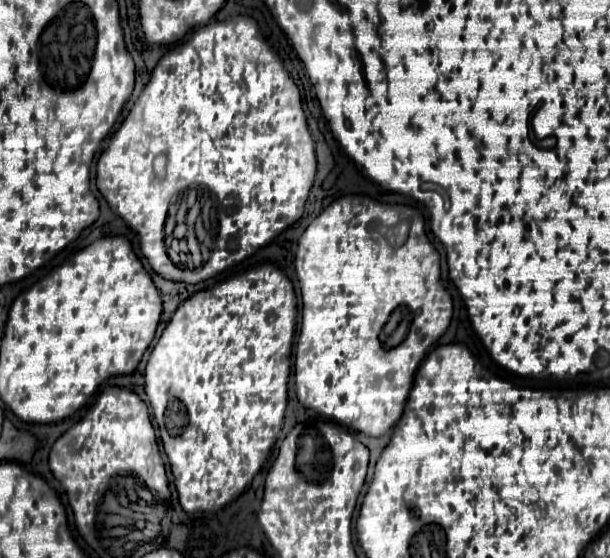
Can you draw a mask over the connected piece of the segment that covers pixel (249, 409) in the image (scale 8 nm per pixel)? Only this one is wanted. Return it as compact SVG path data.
M264 263L258 269L236 275L234 279L228 279L228 281L216 285L210 291L200 291L200 293L192 295L190 299L186 299L176 309L172 321L164 329L156 347L152 349L148 365L146 365L146 373L144 373L144 379L146 379L144 389L146 389L146 395L148 395L150 405L154 409L154 419L160 427L160 439L162 439L164 453L166 453L168 463L170 463L170 471L174 475L174 485L176 485L176 491L180 495L180 505L186 513L194 513L194 511L216 513L218 509L222 509L224 505L234 501L238 495L242 495L242 491L248 487L248 483L254 479L254 475L260 471L260 467L268 459L270 449L276 443L276 437L282 429L284 411L286 411L286 397L288 397L286 391L288 391L290 351L292 351L294 327L296 327L296 293L294 293L294 287L292 287L290 279L284 273L280 273L280 269L276 269L270 263Z

